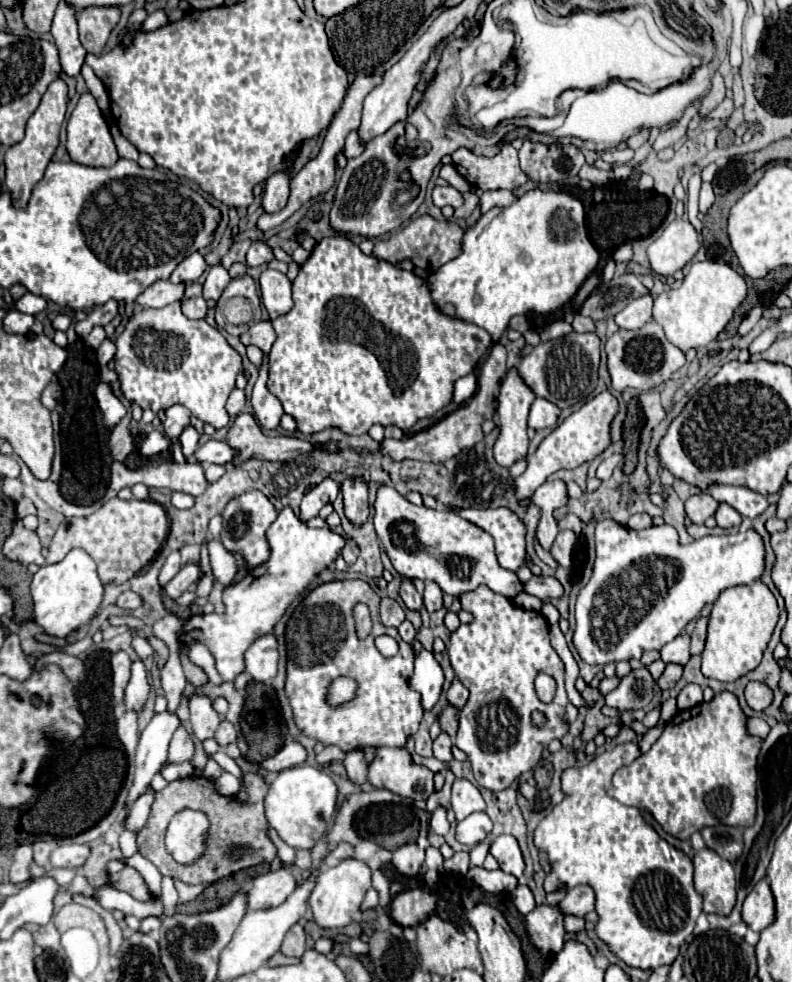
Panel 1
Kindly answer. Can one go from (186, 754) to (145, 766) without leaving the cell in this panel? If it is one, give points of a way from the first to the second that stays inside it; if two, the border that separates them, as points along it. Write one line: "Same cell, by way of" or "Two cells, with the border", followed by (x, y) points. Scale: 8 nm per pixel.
Two cells, with the border (167, 762), (169, 745), (172, 736), (174, 735), (174, 732), (181, 726)

